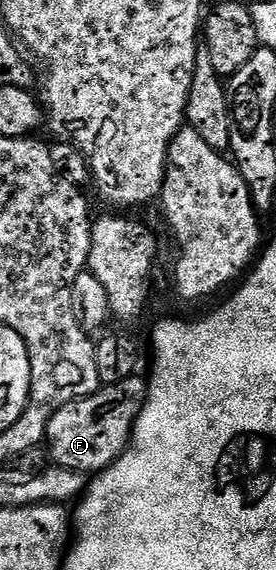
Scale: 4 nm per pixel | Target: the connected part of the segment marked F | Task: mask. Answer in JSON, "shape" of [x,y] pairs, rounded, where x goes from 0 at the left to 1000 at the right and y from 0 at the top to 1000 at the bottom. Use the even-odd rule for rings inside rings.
{"shape":[[[514,656],[471,658],[435,672],[362,677],[337,693],[308,693],[199,718],[170,747],[163,782],[196,818],[355,830],[420,812],[460,789],[475,758],[533,700],[536,667]]]}

